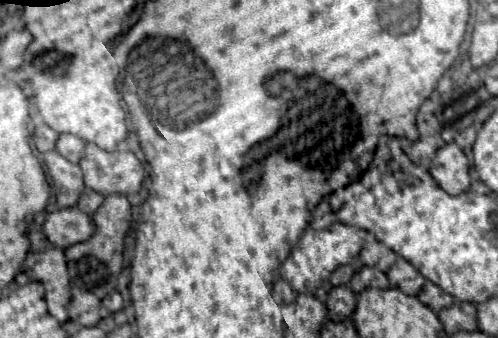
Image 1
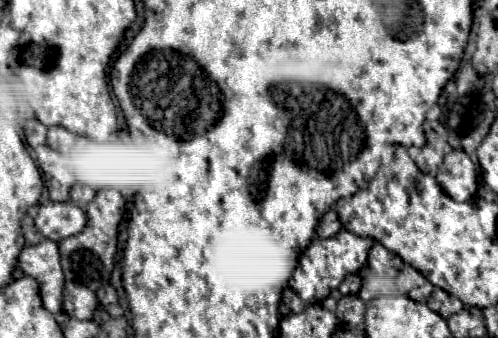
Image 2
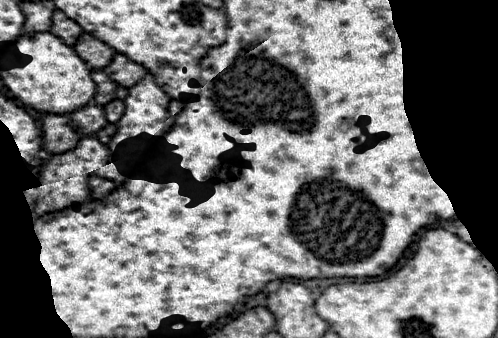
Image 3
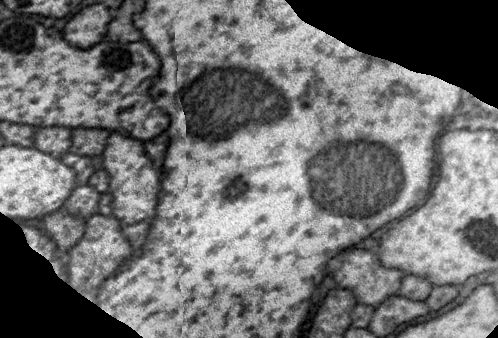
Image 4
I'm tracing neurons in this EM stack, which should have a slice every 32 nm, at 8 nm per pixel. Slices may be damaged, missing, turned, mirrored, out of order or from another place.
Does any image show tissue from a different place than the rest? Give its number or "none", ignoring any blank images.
none

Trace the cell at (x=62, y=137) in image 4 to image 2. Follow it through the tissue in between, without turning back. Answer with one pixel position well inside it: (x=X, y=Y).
(x=411, y=283)

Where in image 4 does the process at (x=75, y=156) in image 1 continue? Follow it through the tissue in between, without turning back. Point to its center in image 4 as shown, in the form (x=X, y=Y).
(x=416, y=289)

